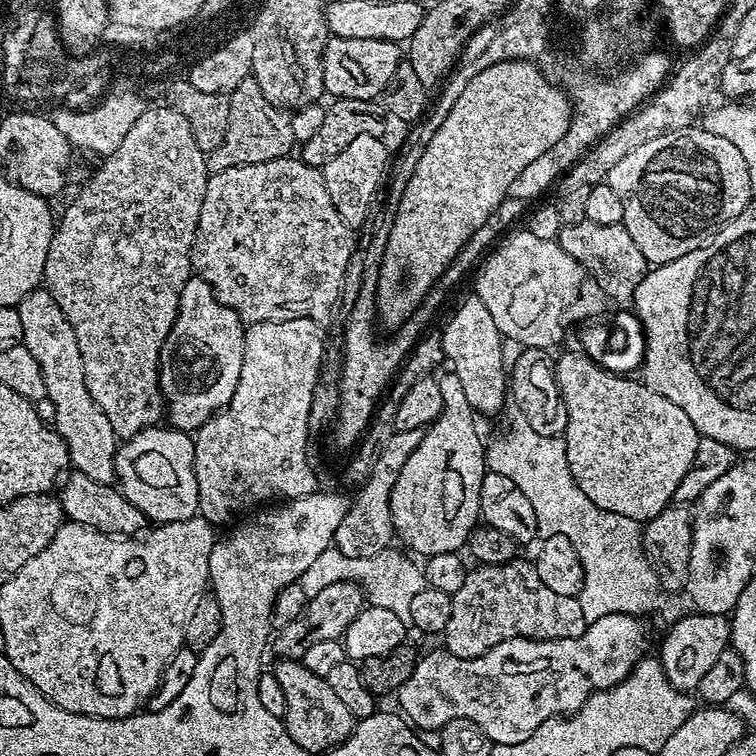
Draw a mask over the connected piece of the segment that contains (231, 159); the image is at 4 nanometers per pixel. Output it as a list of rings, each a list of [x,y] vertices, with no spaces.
[[[251,78],[238,82],[238,86],[228,96],[230,102],[230,122],[226,125],[226,138],[218,150],[207,153],[208,167],[212,172],[221,172],[234,166],[246,166],[254,162],[270,162],[274,158],[289,155],[297,143],[292,133],[292,117],[283,108],[275,108],[262,94],[262,86]]]

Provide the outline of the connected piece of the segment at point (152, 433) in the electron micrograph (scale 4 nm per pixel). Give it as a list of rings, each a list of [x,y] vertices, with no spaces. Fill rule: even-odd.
[[[153,426],[151,428],[143,428],[138,434],[127,437],[116,450],[116,477],[118,479],[118,487],[120,491],[124,493],[124,497],[134,506],[138,506],[138,510],[142,510],[144,516],[149,521],[156,520],[152,522],[155,522],[157,525],[178,522],[179,520],[190,520],[199,513],[200,490],[198,488],[198,478],[196,477],[196,445],[193,437],[187,432],[180,431],[179,428],[173,428],[171,426]]]

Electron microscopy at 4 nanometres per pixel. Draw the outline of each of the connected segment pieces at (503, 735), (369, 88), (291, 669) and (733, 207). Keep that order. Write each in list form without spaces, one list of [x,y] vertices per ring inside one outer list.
[[[606,614],[602,618],[591,621],[587,630],[578,638],[562,638],[561,640],[527,640],[519,636],[513,640],[506,642],[498,642],[498,646],[491,648],[486,654],[482,654],[478,658],[458,658],[454,654],[450,654],[446,650],[440,652],[432,652],[429,656],[421,655],[417,659],[413,668],[413,673],[406,682],[394,693],[394,699],[397,700],[399,711],[417,729],[420,730],[439,730],[445,728],[450,722],[454,722],[458,718],[466,718],[474,721],[478,726],[482,726],[482,730],[489,736],[493,744],[513,744],[514,742],[526,742],[526,738],[530,738],[530,734],[534,734],[536,730],[547,720],[555,720],[558,716],[567,716],[578,711],[595,692],[602,692],[610,688],[616,687],[617,684],[623,684],[625,680],[633,675],[634,669],[639,665],[640,661],[645,659],[648,648],[648,632],[644,629],[645,621],[639,616],[627,616],[626,614]]]
[[[332,36],[324,47],[325,93],[336,100],[375,101],[394,78],[401,61],[402,48],[395,40]]]
[[[288,658],[283,662],[284,669],[279,669],[275,675],[286,694],[286,710],[282,719],[290,738],[294,738],[294,742],[298,742],[298,746],[302,746],[309,754],[324,754],[329,748],[343,744],[356,727],[357,717],[346,710],[338,694],[330,690],[325,677],[312,674],[299,659]]]
[[[701,126],[662,134],[662,138],[630,150],[630,154],[610,170],[606,183],[622,198],[624,228],[630,238],[638,242],[638,248],[652,266],[674,262],[682,258],[682,254],[706,246],[754,200],[750,170],[741,151],[729,139],[708,133]]]

